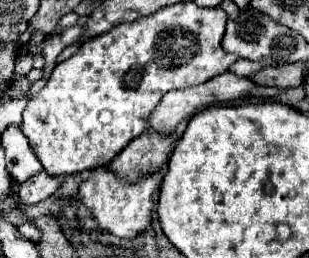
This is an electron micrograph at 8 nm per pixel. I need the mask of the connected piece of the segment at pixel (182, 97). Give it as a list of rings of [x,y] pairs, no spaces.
[[[230,71],[218,75],[218,77],[212,77],[210,81],[206,83],[200,83],[200,85],[194,85],[194,87],[186,87],[186,89],[174,89],[174,91],[168,91],[158,109],[152,113],[148,125],[152,129],[158,129],[162,133],[166,131],[174,131],[178,127],[178,123],[182,119],[188,119],[192,117],[198,109],[204,109],[204,107],[210,107],[210,105],[218,105],[218,103],[230,103],[230,101],[238,101],[238,99],[248,99],[250,93],[258,87],[258,83],[254,83],[250,77],[240,77],[240,75],[234,75]]]

